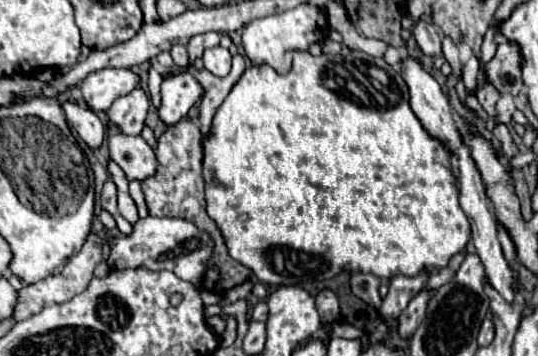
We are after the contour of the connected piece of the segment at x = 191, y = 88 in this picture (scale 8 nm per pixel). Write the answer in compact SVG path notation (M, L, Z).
M165 72L161 82L159 116L167 126L179 122L189 108L201 98L203 88L187 72Z

